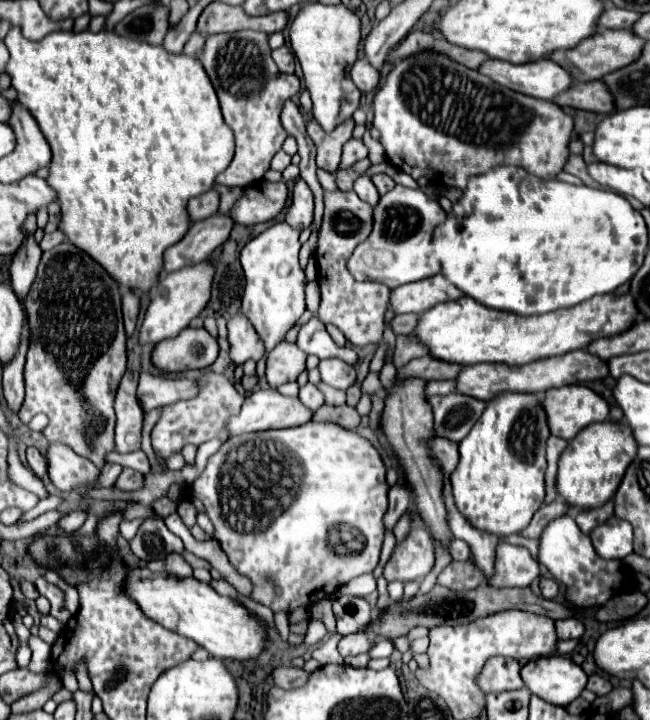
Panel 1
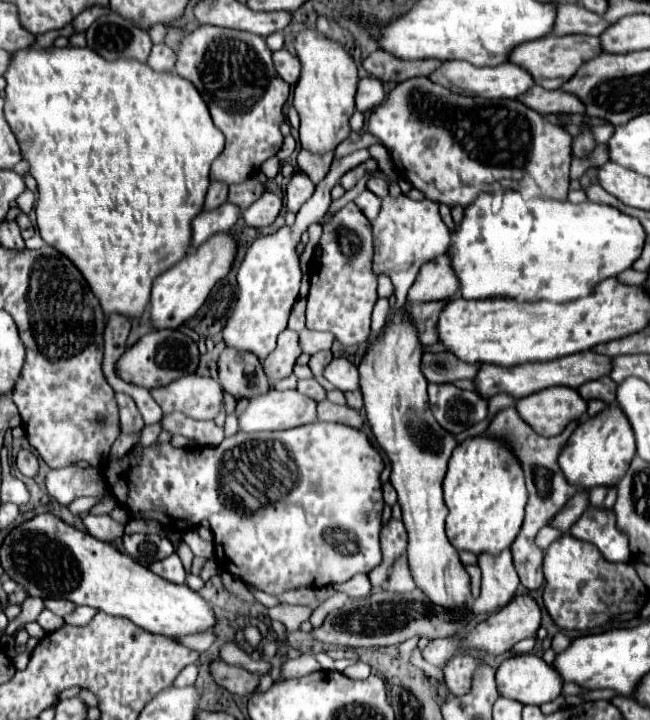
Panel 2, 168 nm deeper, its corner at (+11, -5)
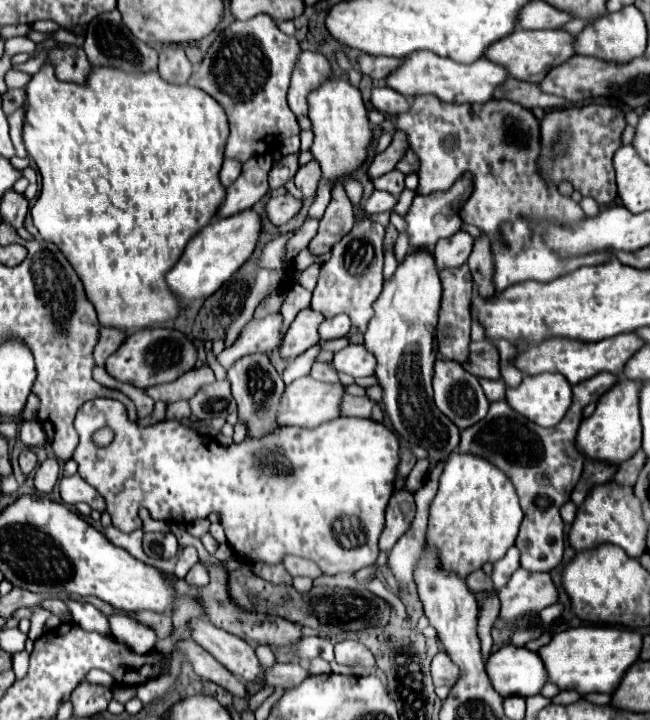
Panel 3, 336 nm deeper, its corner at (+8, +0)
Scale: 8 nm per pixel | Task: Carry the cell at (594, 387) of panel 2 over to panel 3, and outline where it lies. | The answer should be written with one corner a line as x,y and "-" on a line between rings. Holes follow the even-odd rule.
600,372
590,380
574,386
574,402
564,420
554,428
542,428
516,410
510,408
506,400
490,404
488,416
478,424
462,430
460,452
472,452
484,456
488,462
496,464
508,474
516,484
520,496
520,506
524,510
524,520
516,538
516,548
520,550
520,566
528,572
548,572
556,568
564,552
564,522
560,518
560,508
570,500
574,486
582,476
584,456
576,450
576,432
582,420
582,410
586,404
596,402
604,392
608,392
618,382
618,376
610,372

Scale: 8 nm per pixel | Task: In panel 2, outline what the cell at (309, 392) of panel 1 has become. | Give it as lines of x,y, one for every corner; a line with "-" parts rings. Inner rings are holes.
311,377
311,379
303,379
303,381
299,381
297,391
303,393
303,395
307,395
307,397
311,397
311,399
315,399
315,401
323,401
325,395
327,395
327,391
325,391
313,377

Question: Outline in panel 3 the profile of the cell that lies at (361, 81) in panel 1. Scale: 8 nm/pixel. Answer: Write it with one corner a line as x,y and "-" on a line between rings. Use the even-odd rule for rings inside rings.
376,86
372,88
370,94
370,102
376,110
386,112
386,114
396,114
396,112
404,112
404,108
408,108
408,98
398,94
396,90
388,88
388,86

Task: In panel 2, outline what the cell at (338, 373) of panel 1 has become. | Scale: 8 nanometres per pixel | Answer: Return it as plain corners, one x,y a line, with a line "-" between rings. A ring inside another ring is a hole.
347,357
333,359
325,369
325,379
329,379
339,391
355,391
359,389
359,373
357,365

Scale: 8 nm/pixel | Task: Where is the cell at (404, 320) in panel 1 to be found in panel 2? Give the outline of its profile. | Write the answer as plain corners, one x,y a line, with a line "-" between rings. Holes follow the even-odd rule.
425,301
421,305
411,305
409,317
415,321
419,339
425,347
431,347
437,341
437,317
441,315
441,309
447,305
447,301

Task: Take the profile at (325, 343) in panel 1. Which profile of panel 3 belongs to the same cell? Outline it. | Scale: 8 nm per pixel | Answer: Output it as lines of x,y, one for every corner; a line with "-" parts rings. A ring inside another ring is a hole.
334,316
334,318
328,318
320,324
320,340
334,340
334,338
342,338
346,336
350,330
350,324
348,324
348,316

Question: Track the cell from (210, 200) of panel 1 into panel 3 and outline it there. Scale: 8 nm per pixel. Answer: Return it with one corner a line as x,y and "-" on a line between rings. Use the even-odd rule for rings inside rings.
224,160
222,170
220,170
220,182
224,184
224,188
234,184
234,180
240,176
240,166
242,164
238,160

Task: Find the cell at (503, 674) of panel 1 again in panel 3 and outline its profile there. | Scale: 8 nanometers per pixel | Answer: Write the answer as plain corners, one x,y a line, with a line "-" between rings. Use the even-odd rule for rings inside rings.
440,650
432,660
432,678
436,686
442,686
442,684
454,686
456,680
460,678
458,666
450,660
450,656
444,650

